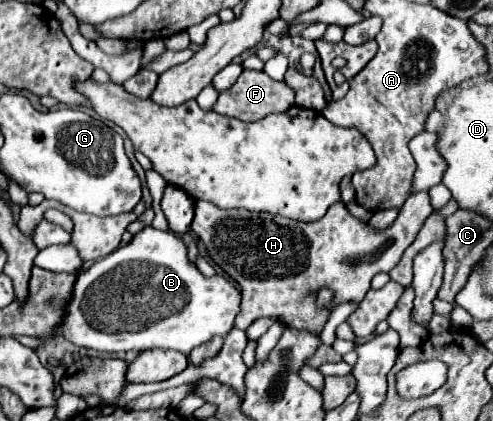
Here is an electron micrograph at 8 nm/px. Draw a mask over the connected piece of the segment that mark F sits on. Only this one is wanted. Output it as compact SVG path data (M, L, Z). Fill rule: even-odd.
M243 69L241 77L237 79L237 83L219 95L213 111L219 115L227 115L227 117L235 117L239 121L257 121L269 113L285 113L291 105L293 105L295 93L287 83L279 83L273 81L267 73L263 71L251 71L251 69Z

